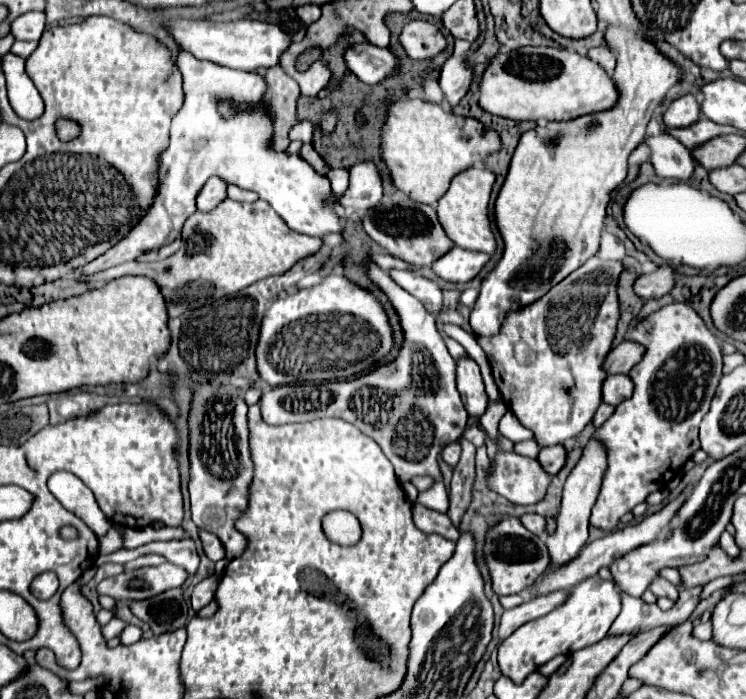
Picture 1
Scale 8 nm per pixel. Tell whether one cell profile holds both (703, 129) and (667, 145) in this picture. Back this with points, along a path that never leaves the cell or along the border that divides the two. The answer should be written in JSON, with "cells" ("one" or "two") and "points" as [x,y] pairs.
{"cells":"two","points":[[667,132],[669,133],[669,135],[672,135],[674,136],[674,138],[680,140],[680,142],[684,144],[686,148],[689,148],[692,151]]}

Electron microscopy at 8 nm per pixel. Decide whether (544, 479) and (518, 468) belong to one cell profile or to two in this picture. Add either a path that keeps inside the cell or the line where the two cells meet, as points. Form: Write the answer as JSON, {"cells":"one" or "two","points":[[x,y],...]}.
{"cells":"one","points":[[531,473]]}

